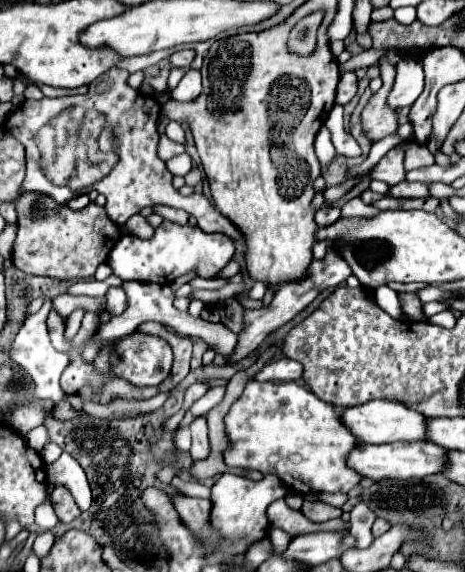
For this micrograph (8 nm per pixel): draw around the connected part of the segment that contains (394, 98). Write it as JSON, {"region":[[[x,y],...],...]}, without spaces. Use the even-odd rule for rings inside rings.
{"region":[[[403,57],[395,69],[395,85],[387,97],[387,103],[395,109],[409,107],[423,91],[423,61],[419,57]]]}

